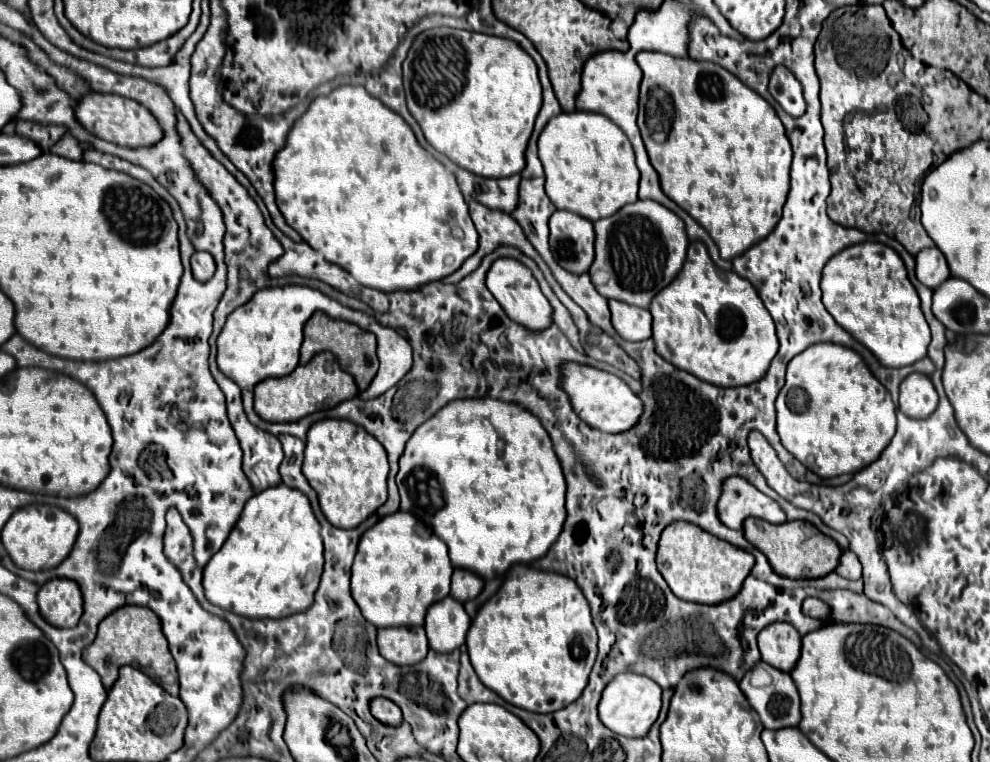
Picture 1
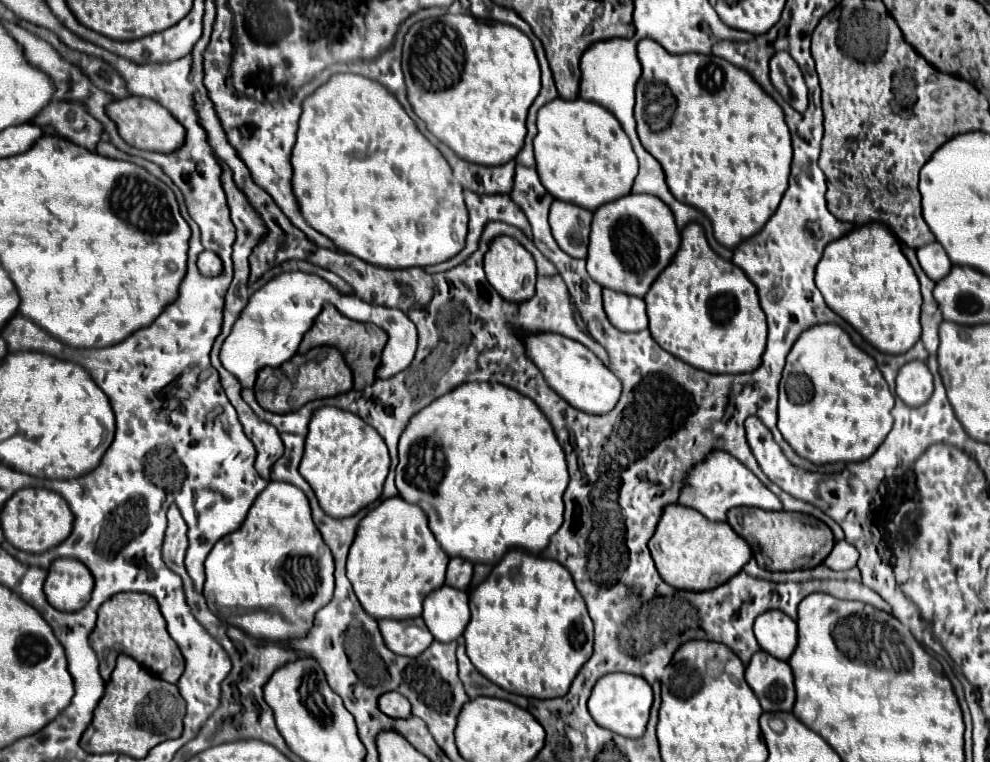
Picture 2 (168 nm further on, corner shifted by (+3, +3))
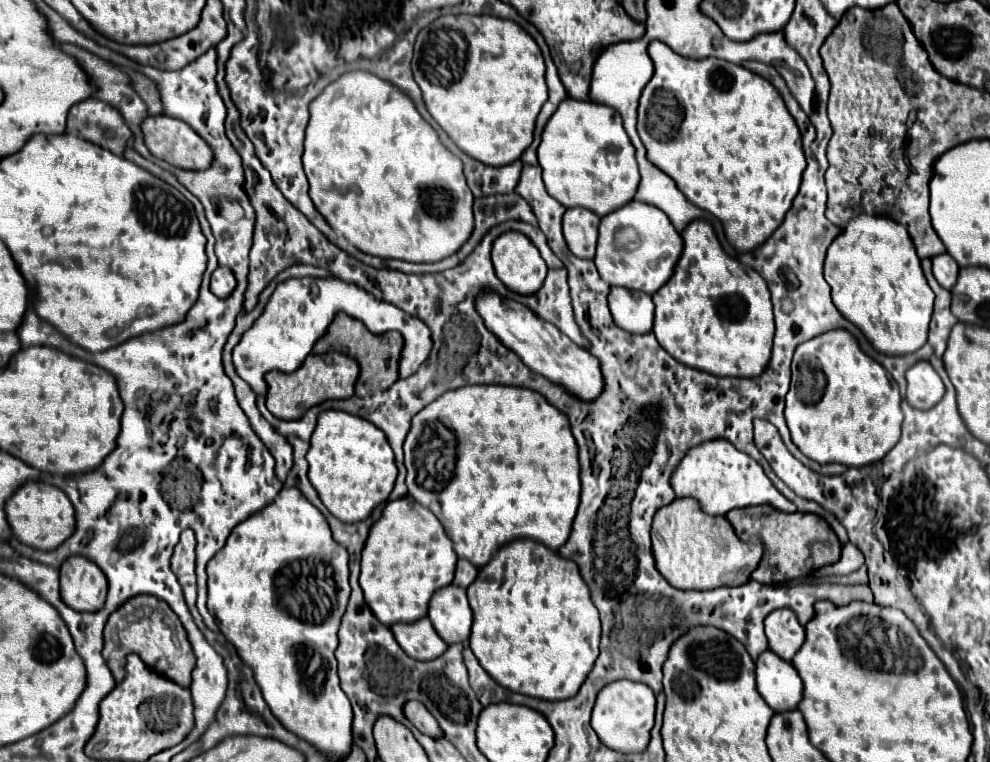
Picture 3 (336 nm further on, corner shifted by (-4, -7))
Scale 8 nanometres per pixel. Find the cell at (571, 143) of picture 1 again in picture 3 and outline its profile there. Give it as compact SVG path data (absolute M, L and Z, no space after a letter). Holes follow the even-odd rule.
M566 98L548 120L538 146L538 162L552 198L566 208L586 208L598 216L624 206L636 194L640 174L634 146L622 128L620 114L606 104Z

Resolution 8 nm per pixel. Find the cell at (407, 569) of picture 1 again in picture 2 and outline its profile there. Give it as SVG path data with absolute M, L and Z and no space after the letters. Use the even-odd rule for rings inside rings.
M393 496L371 510L357 528L357 536L347 556L347 578L363 610L375 620L417 618L425 596L445 584L449 556L437 544L427 526L425 512L403 498Z

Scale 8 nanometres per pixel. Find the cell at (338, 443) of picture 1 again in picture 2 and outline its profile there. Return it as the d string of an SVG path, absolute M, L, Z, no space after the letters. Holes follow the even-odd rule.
M325 406L319 408L309 422L299 472L313 488L325 514L347 518L381 496L389 472L389 452L377 430L365 424L359 416L341 408Z

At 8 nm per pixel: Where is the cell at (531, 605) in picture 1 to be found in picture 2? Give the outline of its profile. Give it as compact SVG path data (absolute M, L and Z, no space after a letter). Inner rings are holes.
M507 552L485 582L469 592L471 620L465 628L473 666L507 692L547 700L569 692L577 672L593 654L593 622L571 574L555 560Z

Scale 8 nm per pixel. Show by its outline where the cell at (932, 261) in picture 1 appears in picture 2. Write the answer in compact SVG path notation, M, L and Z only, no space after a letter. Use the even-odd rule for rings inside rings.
M931 242L931 244L921 246L917 250L917 260L919 260L923 272L933 282L939 282L951 270L951 262L949 262L949 258L947 258L947 254L945 254L945 250L941 248L939 242Z

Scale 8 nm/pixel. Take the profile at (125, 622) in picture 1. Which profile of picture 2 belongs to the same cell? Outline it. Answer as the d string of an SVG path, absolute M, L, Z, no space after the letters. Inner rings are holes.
M123 592L123 594L113 596L111 600L107 600L99 608L97 626L93 628L93 632L89 636L89 644L99 658L99 672L105 682L109 682L119 654L127 654L127 656L135 658L143 668L151 670L153 674L157 674L159 678L163 678L171 684L175 684L179 680L179 676L183 674L183 666L185 666L183 656L181 656L177 644L167 634L159 604L147 594Z

